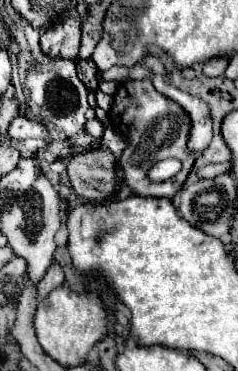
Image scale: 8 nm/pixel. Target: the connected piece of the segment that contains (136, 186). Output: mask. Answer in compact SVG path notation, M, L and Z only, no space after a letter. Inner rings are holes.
M150 79L142 81L122 81L118 91L114 93L114 105L110 111L110 119L114 121L116 129L124 135L128 141L124 153L122 153L122 169L126 177L126 185L132 187L134 195L144 195L144 197L172 197L176 191L182 189L196 157L188 149L188 137L190 137L190 117L188 113L172 99L160 95L154 91ZM176 157L182 161L182 169L174 179L154 183L148 179L148 171L154 163L160 159Z

